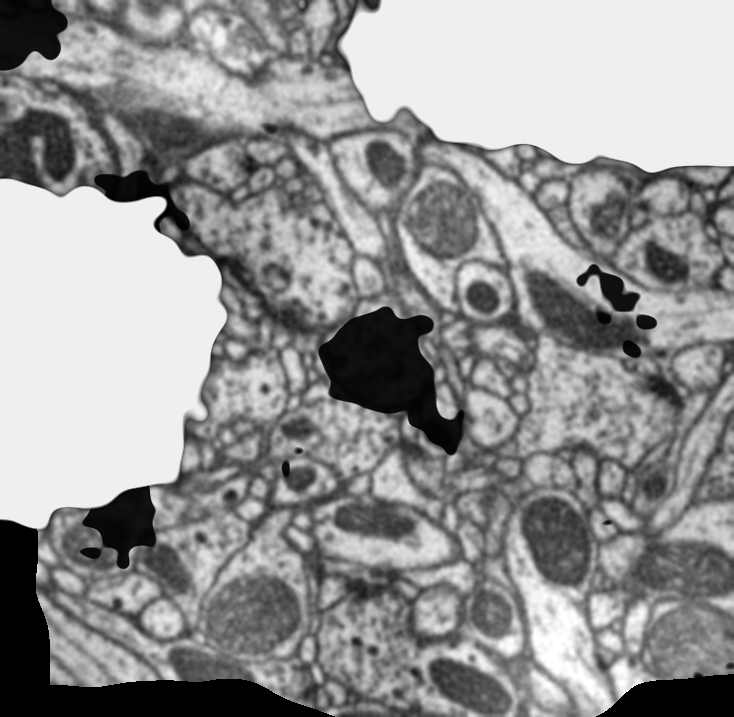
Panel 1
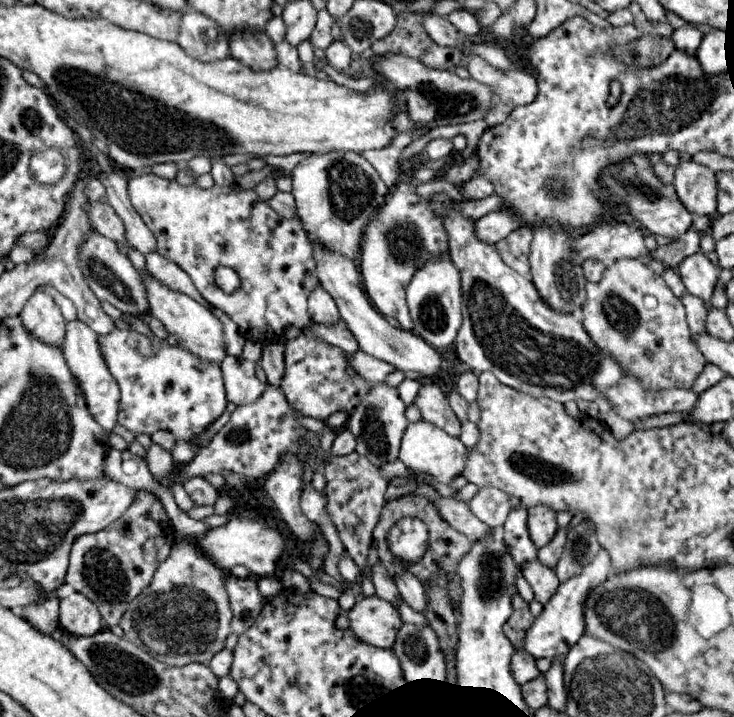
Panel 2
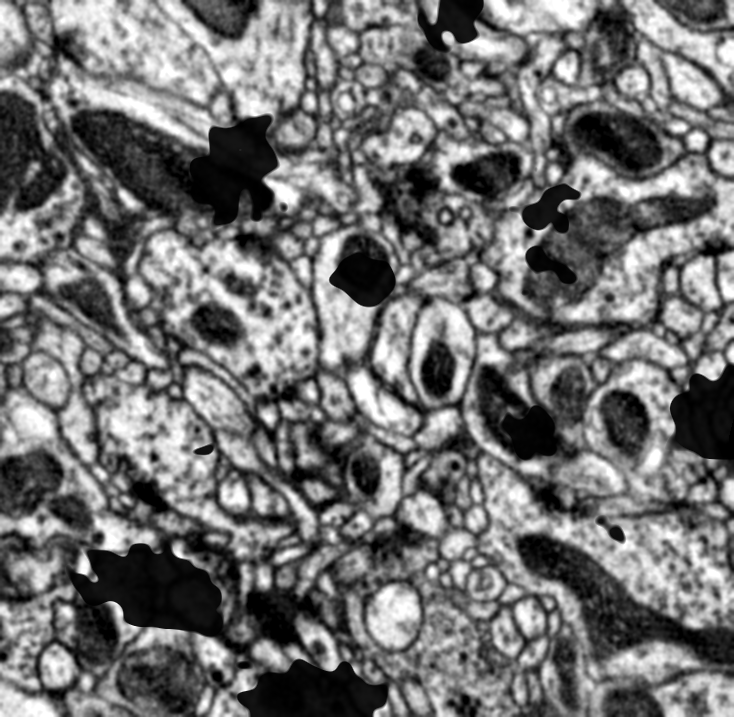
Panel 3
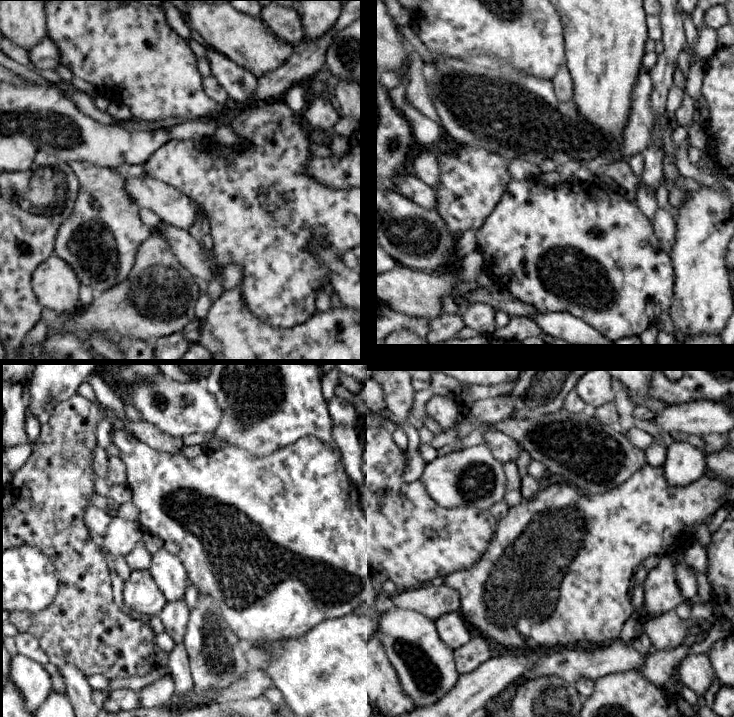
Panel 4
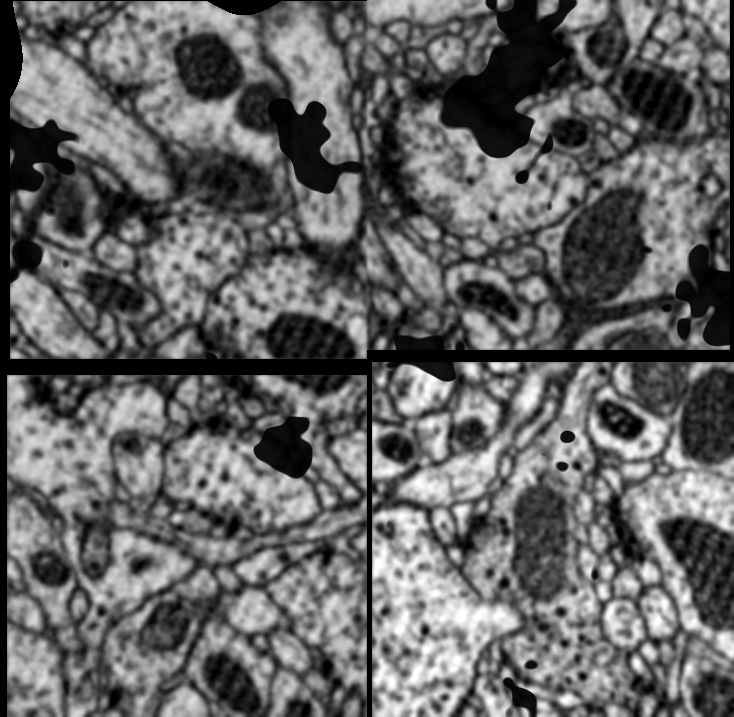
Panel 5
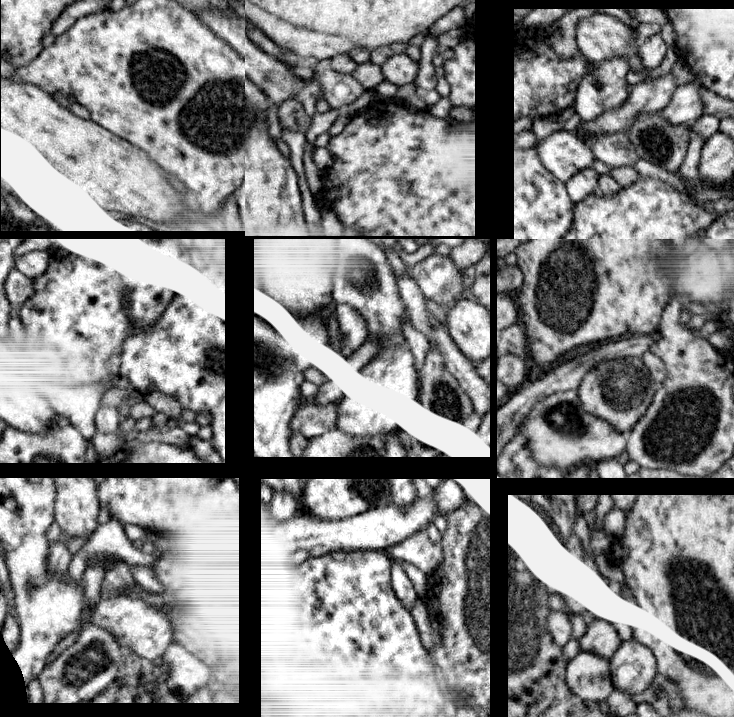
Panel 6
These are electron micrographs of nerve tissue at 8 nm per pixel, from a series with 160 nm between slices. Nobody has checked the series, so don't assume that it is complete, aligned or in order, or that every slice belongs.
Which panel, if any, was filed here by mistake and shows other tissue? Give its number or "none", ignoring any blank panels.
none

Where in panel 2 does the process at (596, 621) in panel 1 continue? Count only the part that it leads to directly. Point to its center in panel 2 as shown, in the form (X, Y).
(561, 623)

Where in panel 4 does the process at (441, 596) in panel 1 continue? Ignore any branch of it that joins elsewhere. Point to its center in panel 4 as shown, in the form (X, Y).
(33, 682)

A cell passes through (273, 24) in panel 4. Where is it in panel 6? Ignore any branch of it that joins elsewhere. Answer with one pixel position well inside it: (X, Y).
(314, 421)

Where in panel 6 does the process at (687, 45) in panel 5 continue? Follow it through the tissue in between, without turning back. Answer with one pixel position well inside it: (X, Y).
(642, 99)

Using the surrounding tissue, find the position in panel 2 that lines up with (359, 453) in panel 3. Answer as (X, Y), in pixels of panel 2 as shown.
(361, 386)

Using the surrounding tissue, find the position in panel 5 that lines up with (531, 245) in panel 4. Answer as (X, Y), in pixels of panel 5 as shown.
(256, 310)

